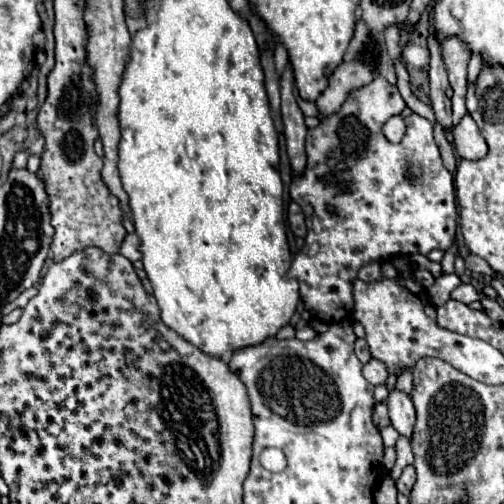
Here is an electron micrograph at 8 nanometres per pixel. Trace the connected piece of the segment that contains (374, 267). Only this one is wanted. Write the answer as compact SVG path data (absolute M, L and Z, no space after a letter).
M369 262L369 264L365 264L365 266L359 270L359 278L361 278L361 280L365 280L365 282L379 280L379 278L381 278L379 262Z

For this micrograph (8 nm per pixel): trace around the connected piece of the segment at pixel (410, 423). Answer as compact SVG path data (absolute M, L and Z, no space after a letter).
M393 390L387 398L387 406L389 406L389 418L391 418L393 428L401 436L411 440L413 426L415 426L415 408L413 408L411 398L399 390Z

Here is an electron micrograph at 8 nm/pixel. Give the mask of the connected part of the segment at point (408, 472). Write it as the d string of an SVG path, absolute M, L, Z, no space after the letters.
M407 466L403 470L403 474L399 476L399 480L397 480L397 490L409 498L413 484L415 484L415 468L413 466Z

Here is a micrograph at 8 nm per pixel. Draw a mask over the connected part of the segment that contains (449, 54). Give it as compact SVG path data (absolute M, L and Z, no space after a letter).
M451 38L445 40L443 44L443 58L445 58L445 66L447 66L447 74L449 74L449 82L453 86L453 126L457 126L461 122L461 118L467 114L465 110L465 92L467 92L467 62L469 62L469 52L467 48Z

